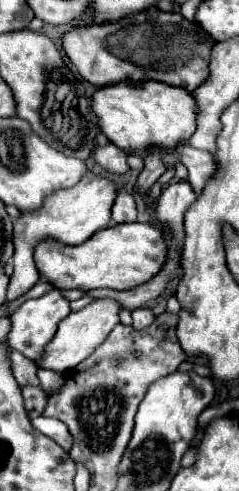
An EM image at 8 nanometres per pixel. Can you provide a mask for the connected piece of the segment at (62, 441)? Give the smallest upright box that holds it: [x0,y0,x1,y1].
[32,415,72,451]

